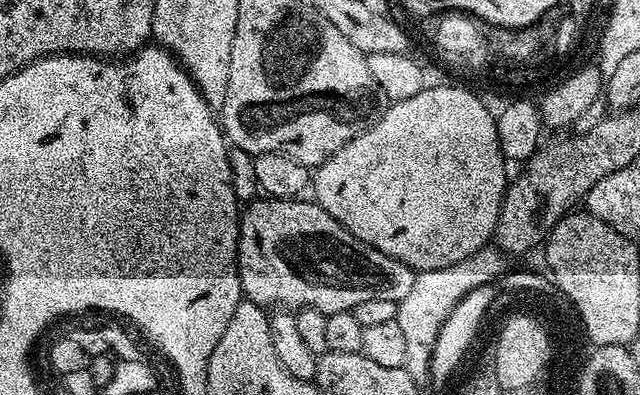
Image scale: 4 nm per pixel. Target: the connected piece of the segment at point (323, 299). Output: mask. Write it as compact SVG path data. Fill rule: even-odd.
M257 196L243 207L236 270L240 274L241 295L247 301L265 308L283 308L293 312L307 308L329 315L343 310L351 311L366 300L394 300L400 303L409 295L417 271L402 264L402 260L394 260L378 252L378 248L358 241L315 200L304 201Z

